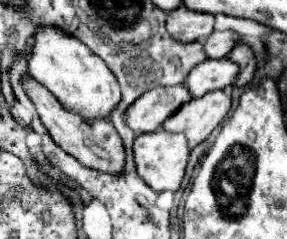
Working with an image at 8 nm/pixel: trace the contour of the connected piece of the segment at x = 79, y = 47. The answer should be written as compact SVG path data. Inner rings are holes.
M40 27L34 35L34 41L34 49L28 57L30 75L48 91L52 91L54 97L60 97L60 105L64 105L64 109L86 117L86 121L108 119L120 103L120 85L106 63L84 43L60 29Z

